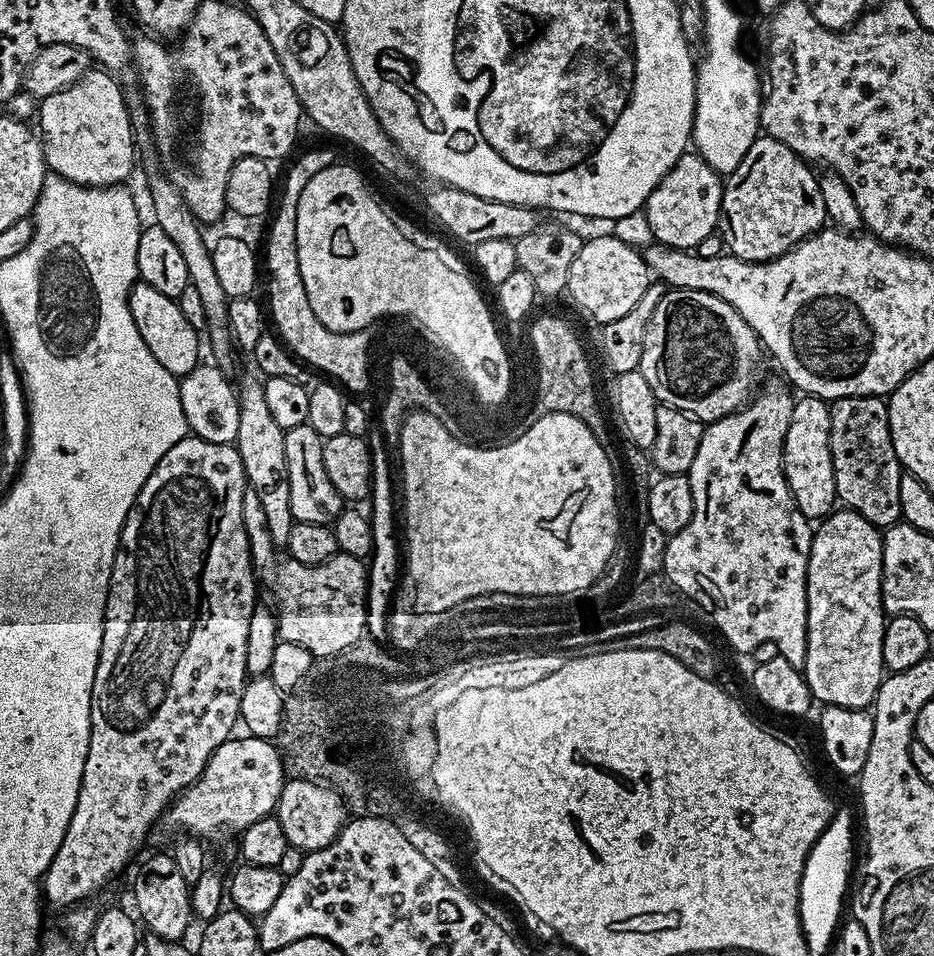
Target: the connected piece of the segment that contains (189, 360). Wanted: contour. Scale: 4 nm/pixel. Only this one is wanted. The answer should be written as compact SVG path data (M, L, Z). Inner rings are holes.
M143 282L132 285L128 295L130 314L134 318L134 326L138 326L138 334L142 334L142 342L146 342L146 350L158 358L158 366L166 366L170 374L182 378L190 374L201 363L200 344L202 348L202 336L186 322L182 315L179 303L173 297L161 294L154 290L154 286Z

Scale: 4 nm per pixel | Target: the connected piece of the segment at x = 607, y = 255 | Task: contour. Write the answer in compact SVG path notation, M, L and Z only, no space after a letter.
M605 234L584 240L578 258L574 258L570 266L566 292L590 319L603 326L614 322L614 318L622 318L622 314L630 314L630 310L638 306L638 298L646 294L649 283L650 273L643 255L617 236Z

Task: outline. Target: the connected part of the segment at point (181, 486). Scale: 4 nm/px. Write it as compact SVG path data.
M189 434L174 446L170 446L170 450L166 450L158 466L154 466L150 478L146 478L142 490L132 503L132 509L128 511L120 531L120 545L116 547L116 557L108 583L108 597L104 603L102 646L98 654L98 666L94 670L90 702L90 746L82 770L78 802L74 806L70 826L66 826L66 834L50 866L44 872L42 881L42 900L47 907L49 904L52 908L60 908L59 910L71 909L87 901L84 899L94 895L99 888L106 887L135 858L136 851L143 846L144 839L152 828L152 823L159 816L161 819L165 815L172 801L199 778L214 750L218 750L218 746L222 746L222 742L226 742L237 731L235 728L236 724L238 728L240 720L242 694L249 679L246 670L246 638L250 634L250 618L258 606L258 577L252 566L246 526L242 526L242 498L245 487L242 458L238 458L238 450L232 444L210 442Z

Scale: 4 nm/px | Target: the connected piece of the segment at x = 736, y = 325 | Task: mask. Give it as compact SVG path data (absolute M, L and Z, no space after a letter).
M668 288L662 294L642 342L642 358L638 371L650 382L657 401L674 406L705 422L720 420L736 412L753 399L752 387L756 384L756 367L762 357L762 345L756 331L722 298L702 290Z

